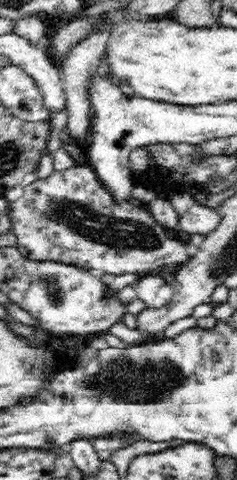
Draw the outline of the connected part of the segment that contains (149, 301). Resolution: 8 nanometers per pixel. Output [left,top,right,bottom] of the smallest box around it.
[134,274,174,308]

